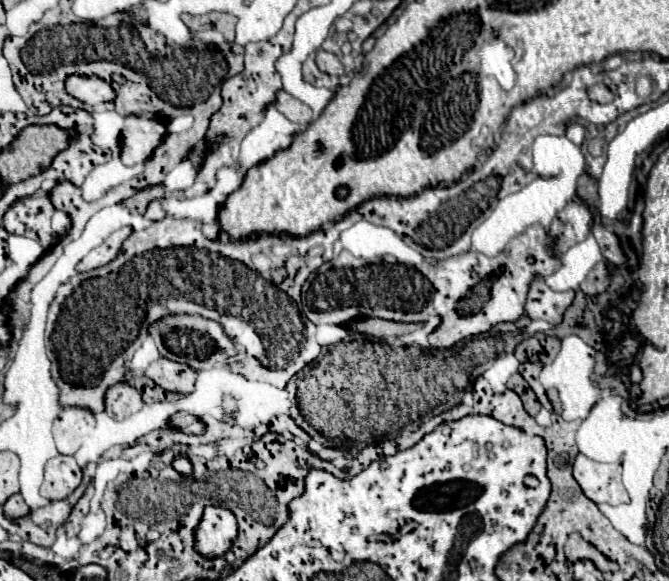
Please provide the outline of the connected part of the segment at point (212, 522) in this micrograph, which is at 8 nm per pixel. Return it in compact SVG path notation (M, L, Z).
M207 506L204 509L204 519L196 529L194 549L206 559L216 559L230 551L237 533L237 521L231 511Z

